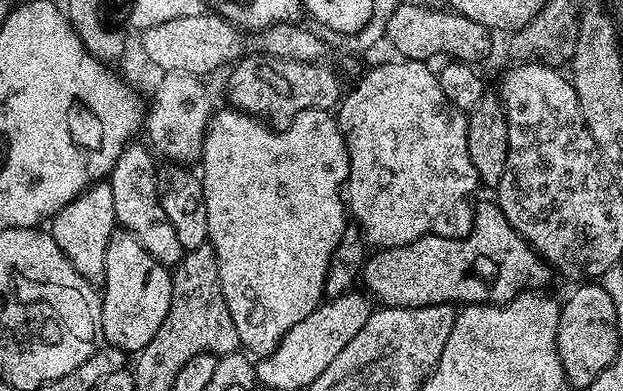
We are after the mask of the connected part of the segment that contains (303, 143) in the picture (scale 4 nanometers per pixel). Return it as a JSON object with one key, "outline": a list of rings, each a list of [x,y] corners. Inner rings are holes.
{"outline":[[[227,108],[228,110],[217,109],[213,113],[211,120],[208,121],[208,129],[204,131],[204,153],[202,155],[202,181],[204,184],[204,195],[206,196],[206,220],[208,221],[208,242],[214,248],[216,259],[218,260],[218,276],[222,284],[222,296],[226,296],[226,308],[230,308],[230,320],[234,320],[234,328],[238,328],[238,336],[240,337],[241,347],[249,355],[263,356],[274,352],[278,348],[278,344],[282,340],[282,336],[286,336],[286,332],[290,332],[290,328],[294,328],[294,324],[299,324],[301,320],[306,320],[306,316],[310,316],[310,312],[317,310],[321,304],[324,295],[324,283],[327,280],[328,262],[331,260],[331,253],[337,248],[338,242],[342,238],[342,232],[346,225],[346,203],[342,193],[342,187],[348,181],[348,169],[350,168],[350,160],[348,159],[348,149],[344,143],[344,137],[340,131],[335,117],[326,110],[304,110],[298,116],[294,116],[291,122],[283,128],[273,128],[271,125],[265,124],[261,119],[252,117],[251,114],[244,114],[241,110],[235,108]]]}

